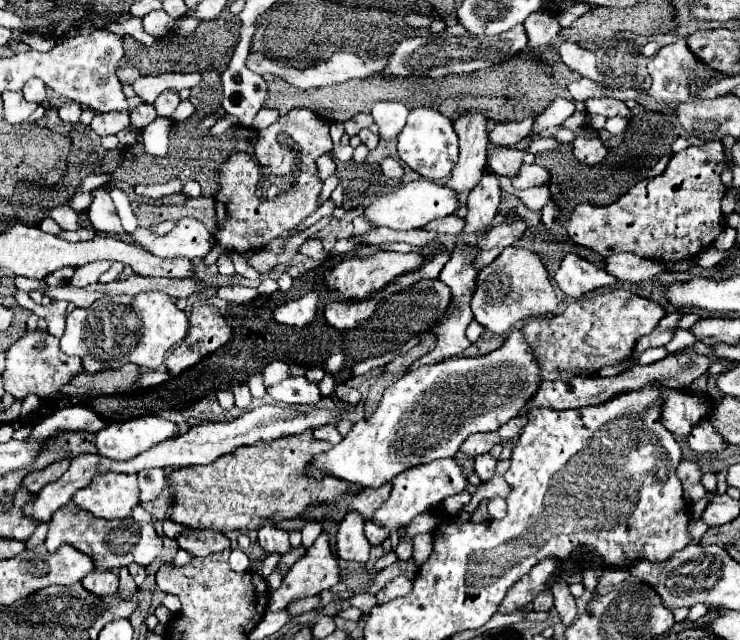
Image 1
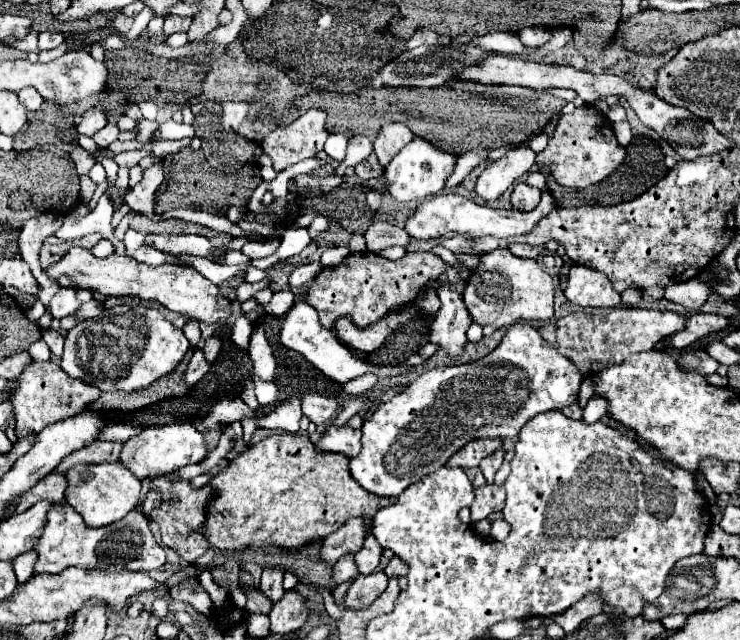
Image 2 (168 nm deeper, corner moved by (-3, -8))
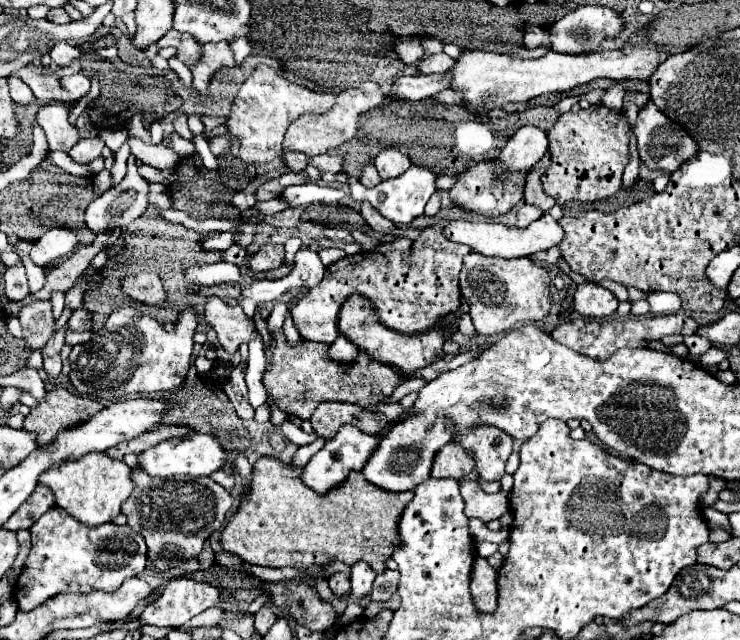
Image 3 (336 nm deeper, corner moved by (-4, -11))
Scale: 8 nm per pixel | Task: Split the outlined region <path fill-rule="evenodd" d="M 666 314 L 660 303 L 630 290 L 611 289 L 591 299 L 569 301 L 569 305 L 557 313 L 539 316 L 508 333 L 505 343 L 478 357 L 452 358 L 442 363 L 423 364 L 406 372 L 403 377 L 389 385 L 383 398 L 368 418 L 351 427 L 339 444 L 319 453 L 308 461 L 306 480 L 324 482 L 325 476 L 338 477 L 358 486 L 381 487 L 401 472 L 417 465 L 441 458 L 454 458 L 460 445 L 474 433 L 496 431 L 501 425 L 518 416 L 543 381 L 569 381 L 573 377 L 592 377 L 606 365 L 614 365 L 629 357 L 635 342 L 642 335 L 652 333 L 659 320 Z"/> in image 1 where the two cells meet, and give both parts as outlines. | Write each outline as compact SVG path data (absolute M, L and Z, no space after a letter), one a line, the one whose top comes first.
M617 288L591 299L571 300L566 309L530 319L519 330L532 350L540 382L569 381L577 376L592 377L606 365L629 357L639 337L652 333L665 314L655 300Z
M519 329L508 333L505 343L487 355L478 357L462 355L460 358L452 358L442 363L420 365L417 369L403 374L403 377L393 385L389 385L375 412L368 418L353 424L339 444L308 461L306 480L324 482L325 476L332 476L362 488L377 488L411 467L435 459L454 458L455 453L460 450L460 445L470 435L496 431L501 425L518 416L519 410L527 404L539 385L538 366L532 350Z

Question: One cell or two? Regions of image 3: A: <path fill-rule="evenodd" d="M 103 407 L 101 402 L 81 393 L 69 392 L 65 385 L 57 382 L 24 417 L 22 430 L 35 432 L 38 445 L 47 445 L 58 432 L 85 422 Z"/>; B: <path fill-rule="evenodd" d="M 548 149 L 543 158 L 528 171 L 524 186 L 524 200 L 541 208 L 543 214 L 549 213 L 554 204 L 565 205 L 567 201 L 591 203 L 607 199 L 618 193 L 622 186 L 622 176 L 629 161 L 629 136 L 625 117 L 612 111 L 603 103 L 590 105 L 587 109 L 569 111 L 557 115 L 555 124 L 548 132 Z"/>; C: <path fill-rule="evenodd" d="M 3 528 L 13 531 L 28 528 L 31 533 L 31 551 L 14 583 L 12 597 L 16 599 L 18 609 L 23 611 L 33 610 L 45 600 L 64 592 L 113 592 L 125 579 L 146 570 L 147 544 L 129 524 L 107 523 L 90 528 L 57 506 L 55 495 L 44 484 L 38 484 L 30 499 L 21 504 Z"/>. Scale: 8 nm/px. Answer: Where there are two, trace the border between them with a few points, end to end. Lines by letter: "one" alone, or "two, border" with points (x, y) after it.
A: one
B: two, border (549, 148), (550, 163), (539, 179), (542, 189), (556, 202)
C: two, border (56, 505), (45, 511), (29, 529)

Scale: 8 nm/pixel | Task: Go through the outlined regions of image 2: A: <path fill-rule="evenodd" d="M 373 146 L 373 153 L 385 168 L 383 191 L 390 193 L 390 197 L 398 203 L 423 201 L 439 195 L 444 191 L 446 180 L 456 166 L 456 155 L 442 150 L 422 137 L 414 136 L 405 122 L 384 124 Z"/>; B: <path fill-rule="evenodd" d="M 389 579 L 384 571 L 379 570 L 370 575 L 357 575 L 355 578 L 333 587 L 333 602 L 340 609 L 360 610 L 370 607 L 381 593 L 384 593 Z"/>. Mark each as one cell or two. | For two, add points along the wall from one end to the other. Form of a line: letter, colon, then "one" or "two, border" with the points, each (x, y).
A: two, border (414, 136), (399, 152), (384, 167)
B: two, border (353, 578), (342, 599), (343, 605), (346, 608)

